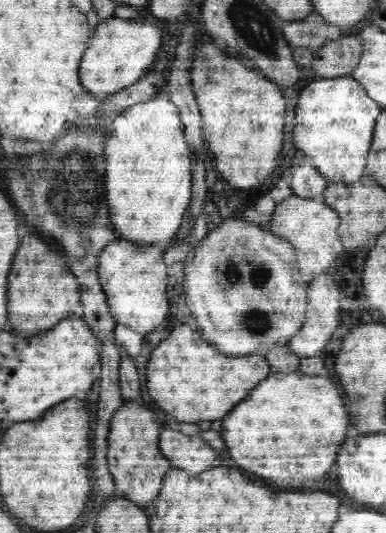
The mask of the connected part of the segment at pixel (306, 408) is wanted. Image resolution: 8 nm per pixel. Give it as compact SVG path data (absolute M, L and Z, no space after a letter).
M299 370L283 374L279 380L279 372L271 374L263 380L247 400L233 408L233 412L225 418L223 440L231 452L231 458L239 468L251 472L255 476L273 480L277 486L303 486L307 482L321 480L335 464L335 454L339 454L339 442L347 438L349 418L341 400L341 394L331 378L311 376Z

